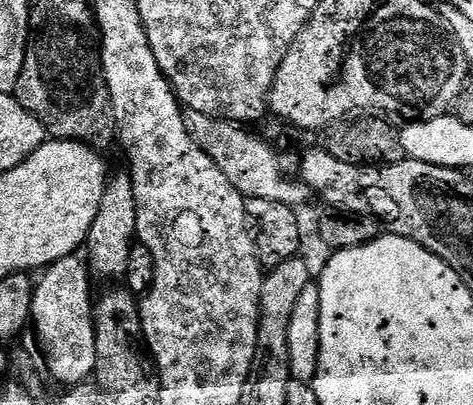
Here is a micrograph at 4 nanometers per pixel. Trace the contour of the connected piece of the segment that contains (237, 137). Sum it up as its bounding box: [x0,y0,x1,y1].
[184,110,311,208]

